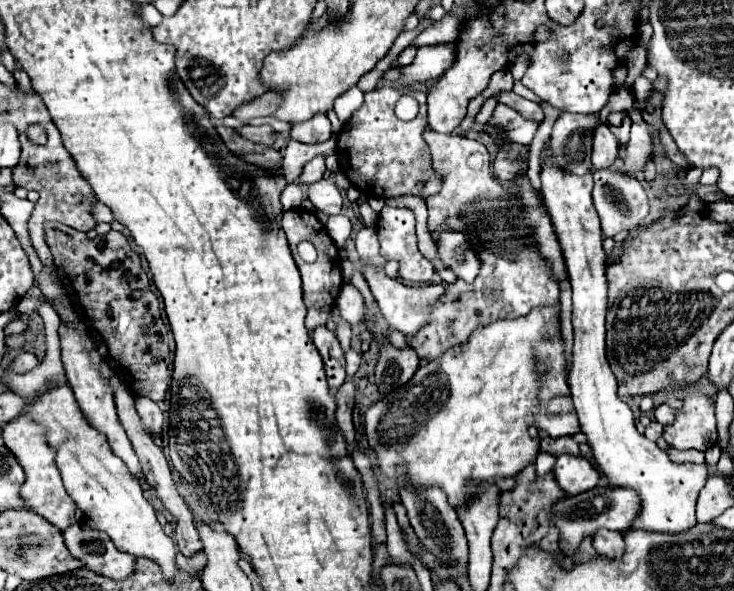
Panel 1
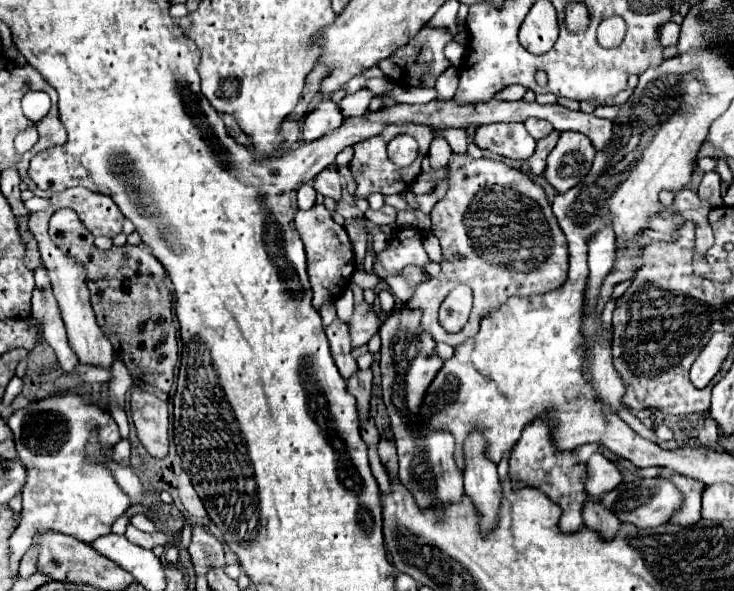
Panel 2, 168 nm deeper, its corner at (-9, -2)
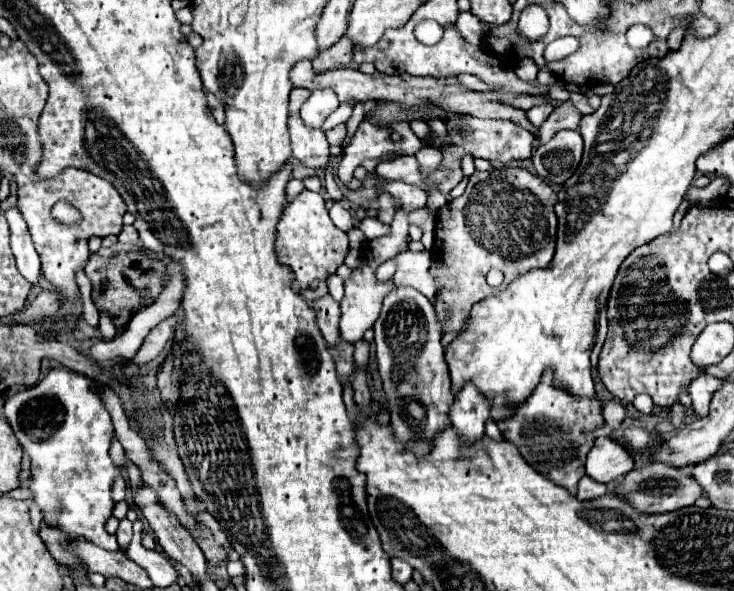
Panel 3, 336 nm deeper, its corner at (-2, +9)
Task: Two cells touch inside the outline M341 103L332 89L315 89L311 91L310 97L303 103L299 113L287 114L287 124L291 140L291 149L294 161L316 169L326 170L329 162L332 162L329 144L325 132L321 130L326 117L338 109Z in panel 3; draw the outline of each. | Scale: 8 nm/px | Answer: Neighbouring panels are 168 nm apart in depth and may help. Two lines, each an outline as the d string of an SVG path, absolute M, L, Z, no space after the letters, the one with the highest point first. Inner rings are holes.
M315 89L299 110L301 120L309 128L321 128L326 117L338 109L341 103L332 89Z
M299 113L287 114L287 124L294 161L314 170L326 170L333 159L325 132L306 126Z

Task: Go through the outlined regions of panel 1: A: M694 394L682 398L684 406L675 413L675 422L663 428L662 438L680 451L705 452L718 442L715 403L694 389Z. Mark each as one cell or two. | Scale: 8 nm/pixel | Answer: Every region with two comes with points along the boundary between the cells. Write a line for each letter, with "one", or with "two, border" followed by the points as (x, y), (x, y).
A: one

